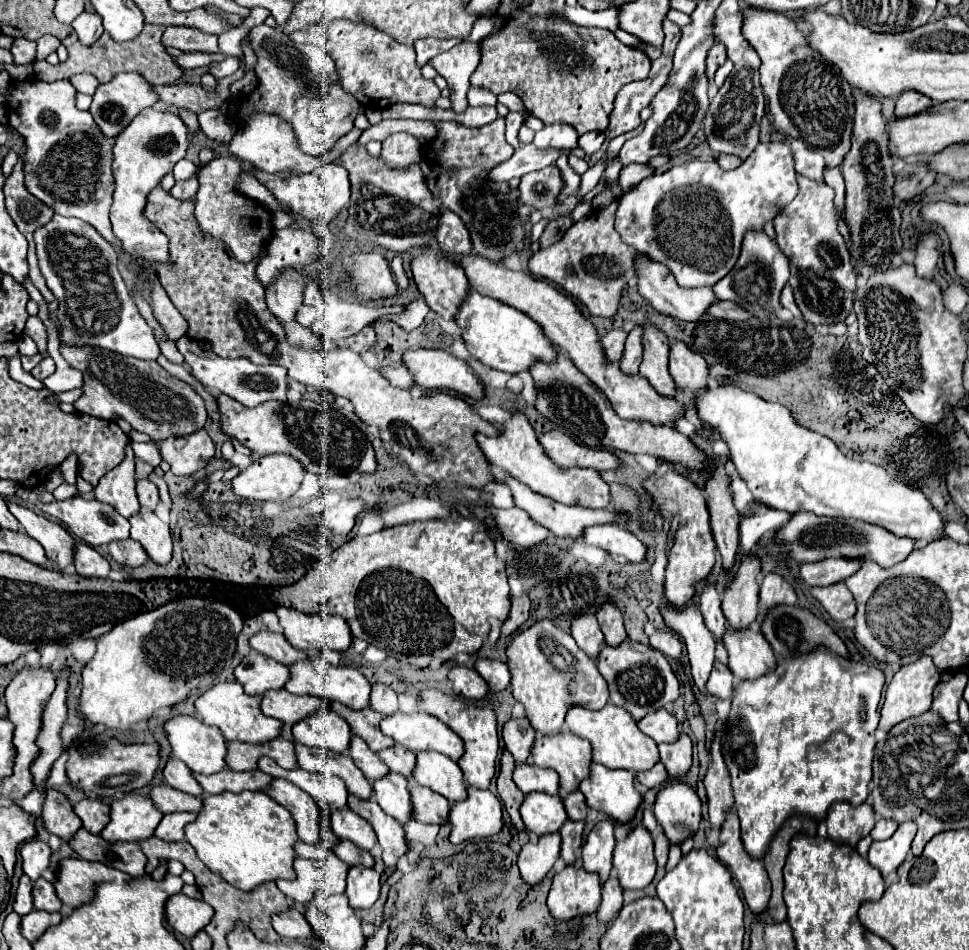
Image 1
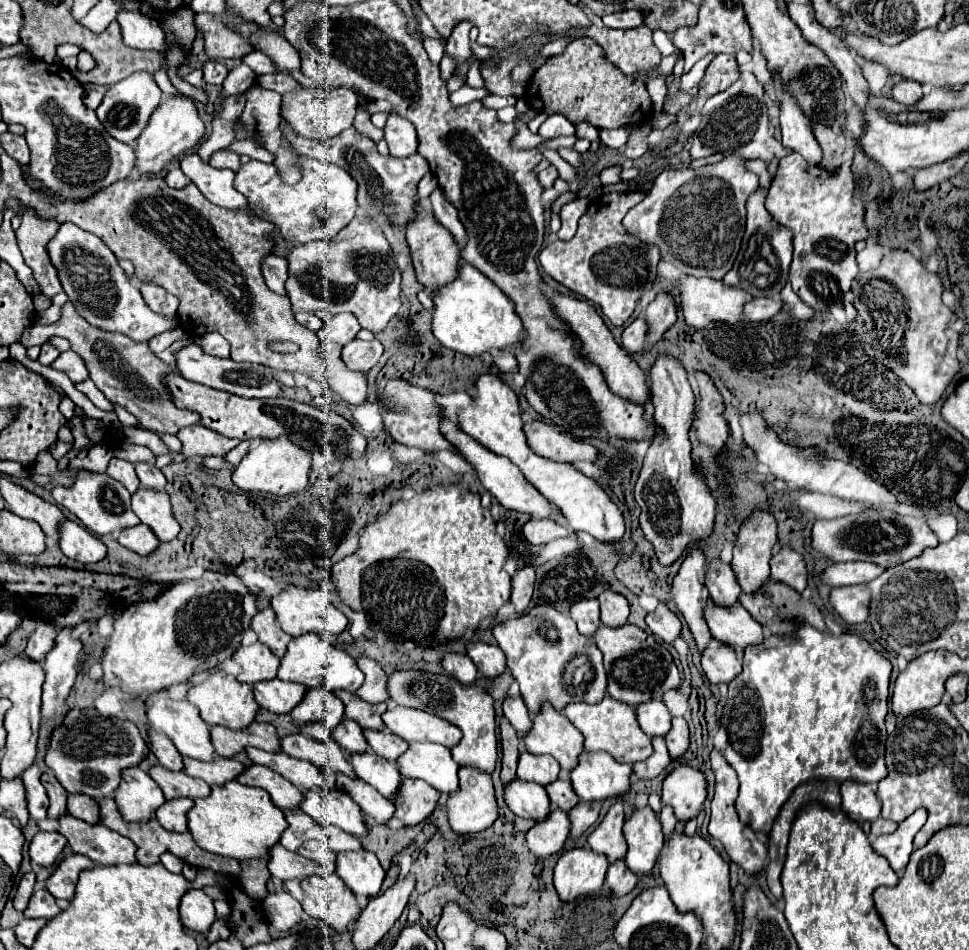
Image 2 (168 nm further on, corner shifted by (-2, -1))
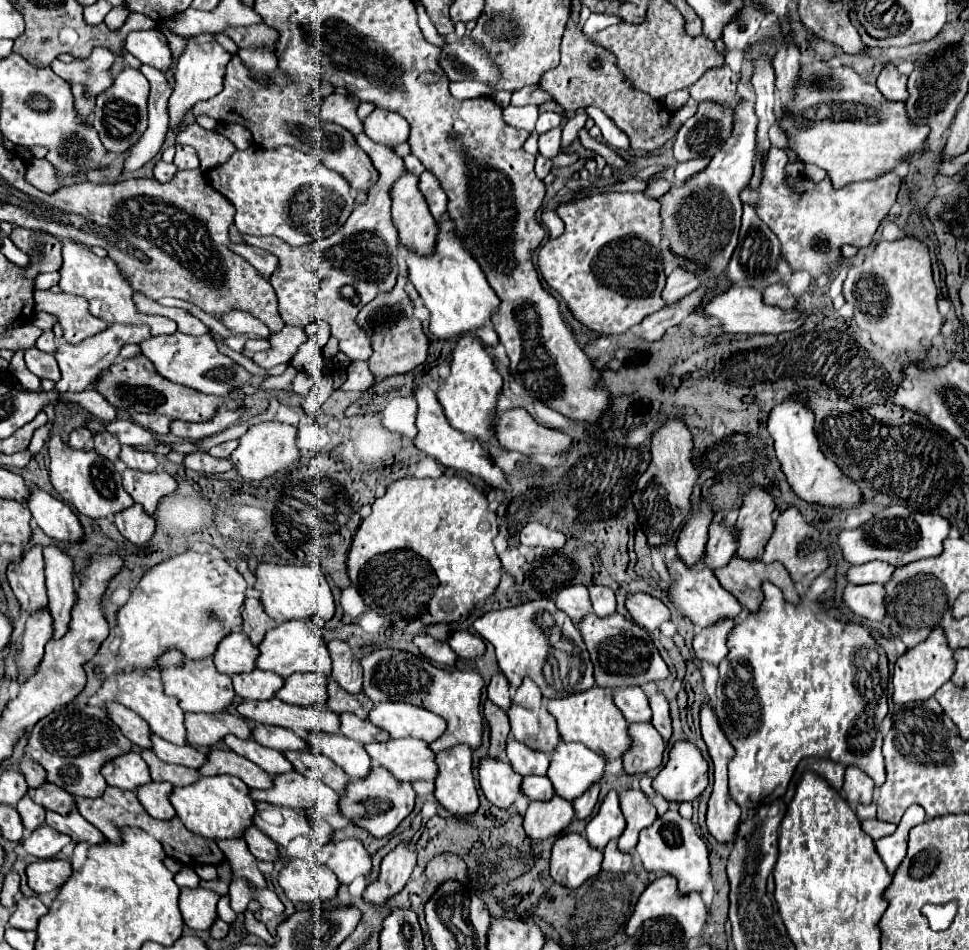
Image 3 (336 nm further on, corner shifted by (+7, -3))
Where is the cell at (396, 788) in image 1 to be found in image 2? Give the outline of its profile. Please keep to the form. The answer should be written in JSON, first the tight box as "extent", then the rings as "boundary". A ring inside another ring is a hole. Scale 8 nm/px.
{"extent":[348,751,402,799],"boundary":[[[372,751],[352,753],[348,757],[350,757],[350,765],[354,765],[354,773],[358,773],[358,777],[362,781],[366,781],[374,789],[378,789],[380,795],[394,799],[398,785],[402,781],[402,775],[398,773],[394,763],[386,761],[384,757],[378,757]]]}

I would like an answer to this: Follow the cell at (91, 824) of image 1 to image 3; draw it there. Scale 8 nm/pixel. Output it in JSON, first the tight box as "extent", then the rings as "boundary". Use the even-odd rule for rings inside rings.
{"extent":[27,783,77,815],"boundary":[[[45,783],[45,787],[41,787],[41,789],[37,789],[37,791],[31,791],[31,789],[29,789],[27,793],[31,795],[31,799],[35,799],[35,803],[39,803],[39,805],[43,805],[45,809],[55,811],[55,813],[59,813],[59,815],[69,815],[69,813],[77,807],[73,795],[69,795],[67,791],[59,789],[59,787],[53,785],[53,783]]]}

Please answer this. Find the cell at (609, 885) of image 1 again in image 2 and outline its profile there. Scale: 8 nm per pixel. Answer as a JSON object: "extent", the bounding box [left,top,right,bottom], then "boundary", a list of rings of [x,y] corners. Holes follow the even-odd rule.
{"extent":[606,859,638,897],"boundary":[[[618,859],[618,861],[614,861],[614,863],[608,867],[606,883],[608,883],[610,891],[612,891],[616,897],[622,897],[622,895],[630,893],[630,891],[634,889],[636,881],[638,881],[636,873],[630,873],[630,869],[626,869],[624,859]]]}

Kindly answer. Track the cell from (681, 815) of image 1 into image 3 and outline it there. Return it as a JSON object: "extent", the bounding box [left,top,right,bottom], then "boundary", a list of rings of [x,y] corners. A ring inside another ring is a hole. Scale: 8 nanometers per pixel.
{"extent":[653,741,707,803],"boundary":[[[677,741],[667,765],[653,779],[653,789],[669,803],[695,801],[707,787],[707,761],[689,741]]]}

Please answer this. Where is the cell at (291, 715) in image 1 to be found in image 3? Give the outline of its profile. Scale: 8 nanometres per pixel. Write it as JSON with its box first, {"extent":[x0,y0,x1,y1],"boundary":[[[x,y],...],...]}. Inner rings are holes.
{"extent":[233,669,283,701],"boundary":[[[255,669],[251,675],[233,675],[233,689],[247,701],[269,701],[283,687],[283,679],[271,671]]]}

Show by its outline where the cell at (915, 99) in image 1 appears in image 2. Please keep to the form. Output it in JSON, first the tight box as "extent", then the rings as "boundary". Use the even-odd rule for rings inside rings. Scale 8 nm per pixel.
{"extent":[892,79,922,105],"boundary":[[[900,79],[892,85],[892,97],[902,105],[912,105],[922,99],[922,85],[918,81]]]}

